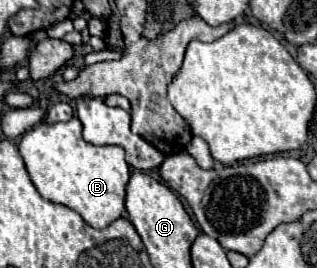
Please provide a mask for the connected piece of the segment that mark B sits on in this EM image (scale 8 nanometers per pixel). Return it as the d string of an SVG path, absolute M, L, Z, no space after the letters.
M78 117L54 125L38 123L34 129L22 135L18 149L34 187L44 199L74 209L94 229L104 229L124 215L124 197L130 179L124 149L118 145L96 147L86 143Z

